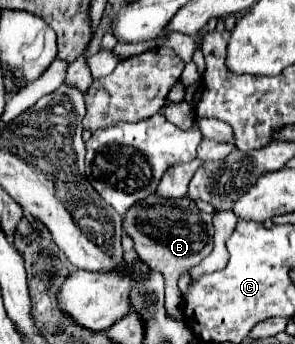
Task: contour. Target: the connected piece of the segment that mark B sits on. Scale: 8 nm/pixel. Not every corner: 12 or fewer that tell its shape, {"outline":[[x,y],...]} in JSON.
{"outline":[[143,198],[123,216],[135,252],[165,278],[177,280],[213,250],[211,216],[189,198]]}

